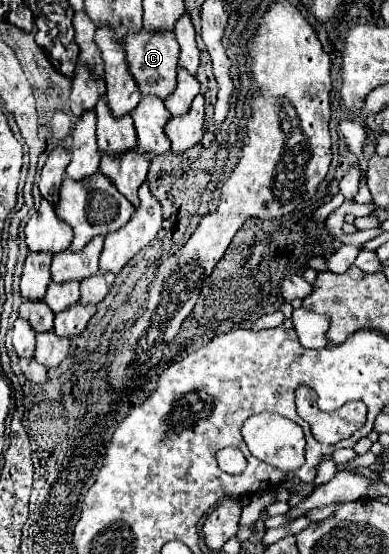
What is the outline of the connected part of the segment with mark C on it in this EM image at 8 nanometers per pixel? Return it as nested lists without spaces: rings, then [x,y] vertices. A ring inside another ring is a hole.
[[[141,28],[139,32],[131,32],[131,36],[127,36],[125,48],[129,70],[137,80],[141,94],[155,94],[161,100],[169,96],[175,88],[175,72],[179,60],[179,44],[175,40],[175,32],[147,32],[145,28]]]

